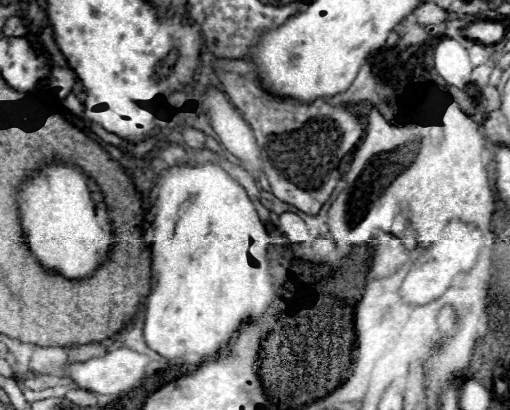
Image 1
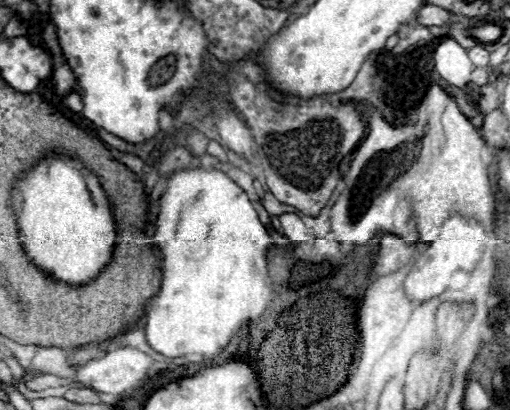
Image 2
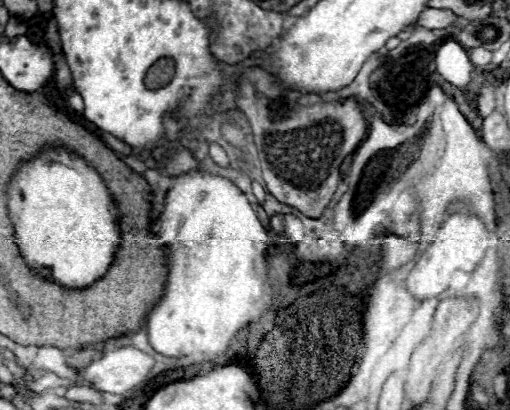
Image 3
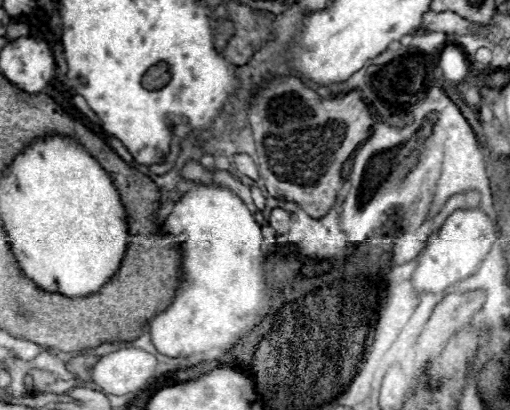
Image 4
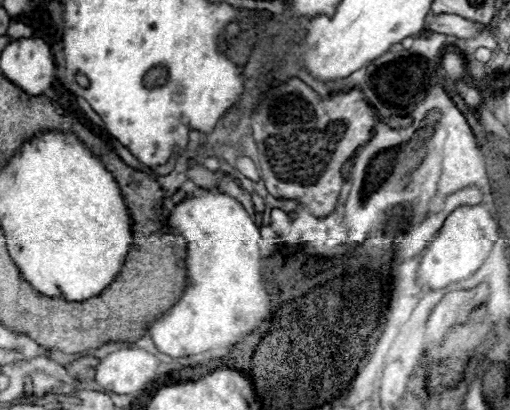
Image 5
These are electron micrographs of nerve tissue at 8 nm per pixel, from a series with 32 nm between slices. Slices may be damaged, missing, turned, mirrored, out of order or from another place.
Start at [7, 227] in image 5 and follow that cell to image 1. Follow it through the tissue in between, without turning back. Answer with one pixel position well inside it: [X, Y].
[64, 220]

